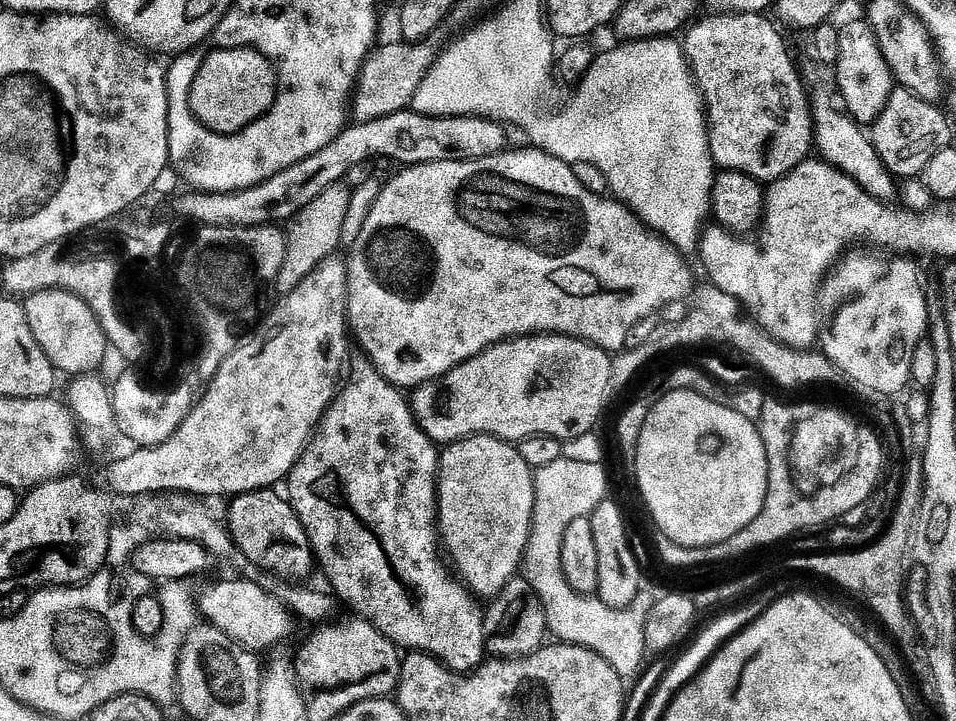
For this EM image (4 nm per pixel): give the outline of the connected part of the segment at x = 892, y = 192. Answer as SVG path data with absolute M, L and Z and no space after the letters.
M815 101L812 104L812 122L814 125L814 144L819 155L829 164L845 172L866 194L876 200L885 202L895 201L898 196L898 180L882 162L878 150L873 146L869 133L857 124L847 111L834 108L826 101Z

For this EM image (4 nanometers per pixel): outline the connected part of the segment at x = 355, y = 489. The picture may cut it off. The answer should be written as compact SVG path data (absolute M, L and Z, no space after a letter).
M371 360L351 361L350 371L347 373L343 387L337 391L336 398L320 419L316 431L308 444L305 445L300 457L292 465L292 473L286 481L287 499L292 501L292 508L298 514L302 526L308 535L308 542L312 545L312 555L315 563L324 571L328 579L327 587L334 593L341 605L349 604L359 619L367 620L373 624L382 635L391 640L401 650L412 652L427 652L429 656L435 656L437 660L448 665L453 672L470 672L473 668L479 667L486 656L486 616L476 603L477 597L453 573L449 565L440 561L442 556L442 544L438 539L438 448L427 434L420 429L416 415L412 413L412 406L409 397L395 384L391 384L385 376L372 365Z

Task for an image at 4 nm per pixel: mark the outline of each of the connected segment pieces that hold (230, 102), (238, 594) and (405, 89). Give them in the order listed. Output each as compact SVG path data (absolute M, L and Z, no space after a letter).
M255 48L211 49L191 84L191 110L217 135L232 135L264 116L276 100L276 69Z
M232 579L215 582L198 600L198 608L211 627L222 630L249 652L263 654L267 648L280 644L292 632L294 617L282 601L256 586L254 582Z
M399 42L388 44L385 48L377 47L368 53L368 58L360 69L358 91L350 112L359 123L365 124L395 112L403 112L411 105L418 86L422 86L422 78L436 61L438 48L432 42Z

